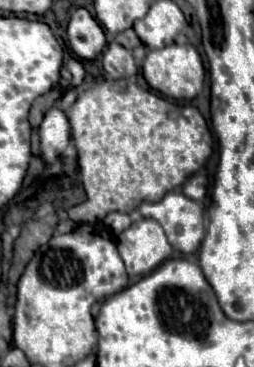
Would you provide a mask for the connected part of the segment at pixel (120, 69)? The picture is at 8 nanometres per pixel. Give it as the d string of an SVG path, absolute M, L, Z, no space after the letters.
M111 41L111 43L107 45L107 49L103 51L103 69L105 69L113 79L131 77L131 75L137 73L135 59L133 59L131 51L125 49L123 45L119 45L117 41Z

